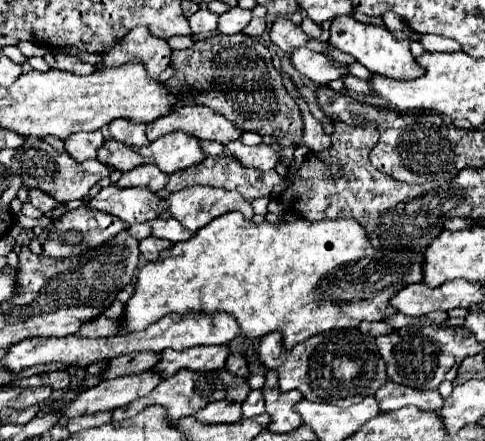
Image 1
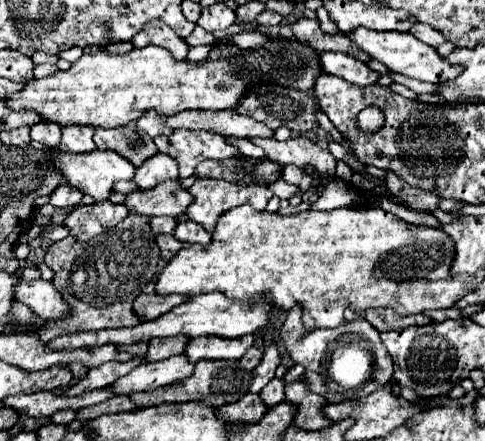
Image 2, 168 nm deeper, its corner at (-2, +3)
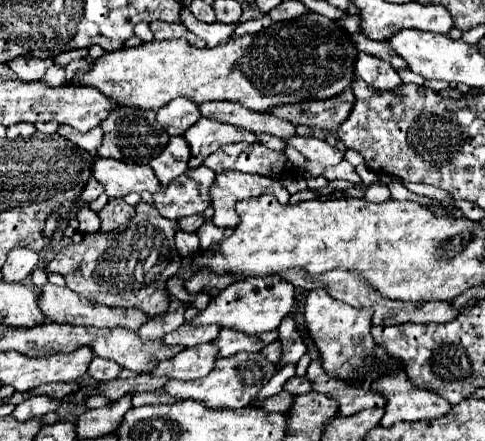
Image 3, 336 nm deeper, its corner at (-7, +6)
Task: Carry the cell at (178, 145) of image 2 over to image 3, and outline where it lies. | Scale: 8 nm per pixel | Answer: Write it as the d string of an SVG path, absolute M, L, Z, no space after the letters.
M199 118L199 122L195 122L195 126L191 126L183 134L183 138L191 148L189 168L199 168L209 154L219 150L219 146L237 144L237 142L249 142L249 144L259 142L259 138L247 130L207 118Z

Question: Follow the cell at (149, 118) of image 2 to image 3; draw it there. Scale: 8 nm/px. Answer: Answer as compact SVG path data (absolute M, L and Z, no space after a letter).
M175 98L157 110L157 120L169 136L181 136L199 118L199 108L189 98Z

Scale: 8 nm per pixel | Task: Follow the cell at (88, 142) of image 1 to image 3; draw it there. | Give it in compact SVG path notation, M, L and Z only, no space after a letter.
M63 124L63 126L59 126L59 134L63 138L67 138L69 142L73 142L75 146L87 150L87 152L97 152L97 148L101 146L101 140L103 140L101 126L95 126L95 128L87 130L87 132L79 132L79 130Z

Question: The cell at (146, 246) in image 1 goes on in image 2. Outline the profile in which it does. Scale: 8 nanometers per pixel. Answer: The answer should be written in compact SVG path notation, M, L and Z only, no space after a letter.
M158 235L158 247L164 261L170 261L182 247L186 247L184 241L178 241L174 235Z

